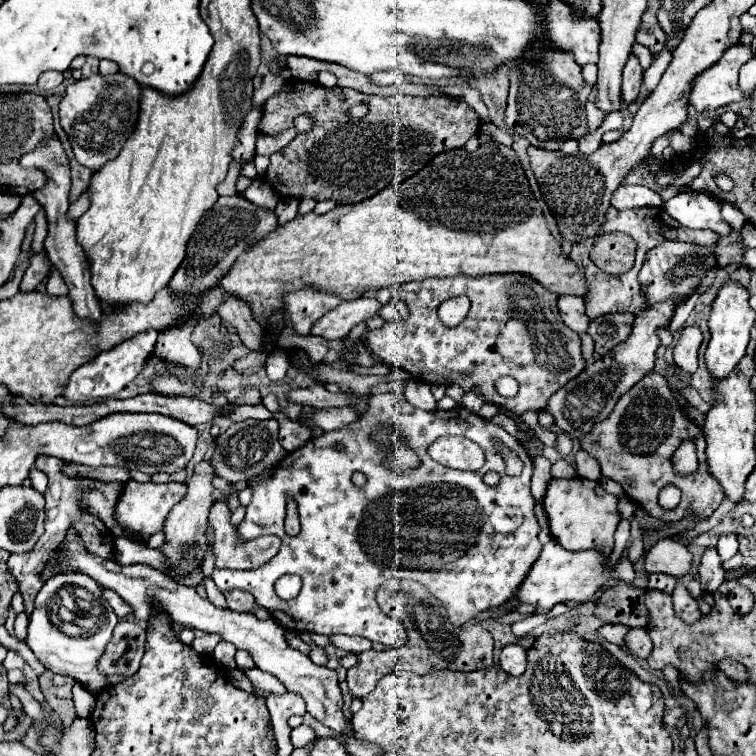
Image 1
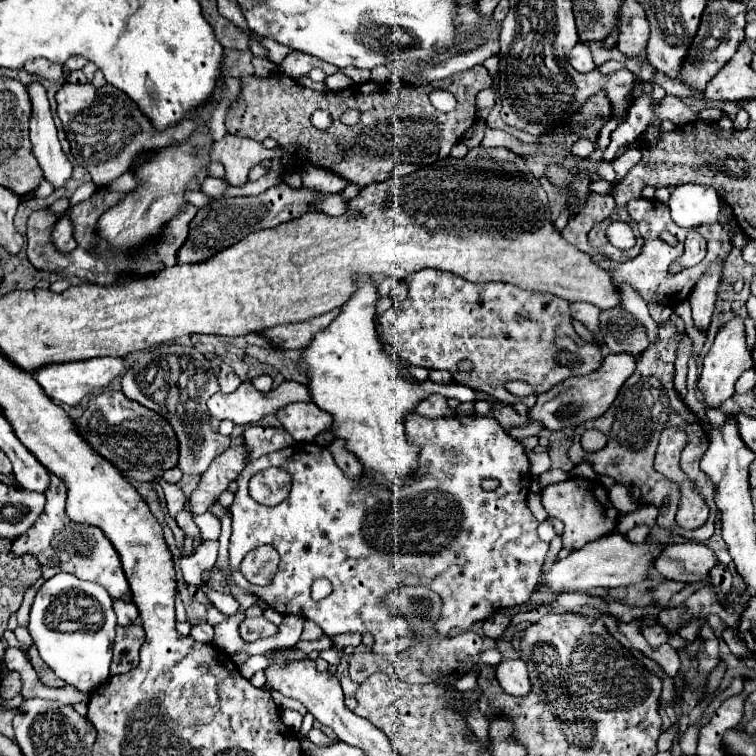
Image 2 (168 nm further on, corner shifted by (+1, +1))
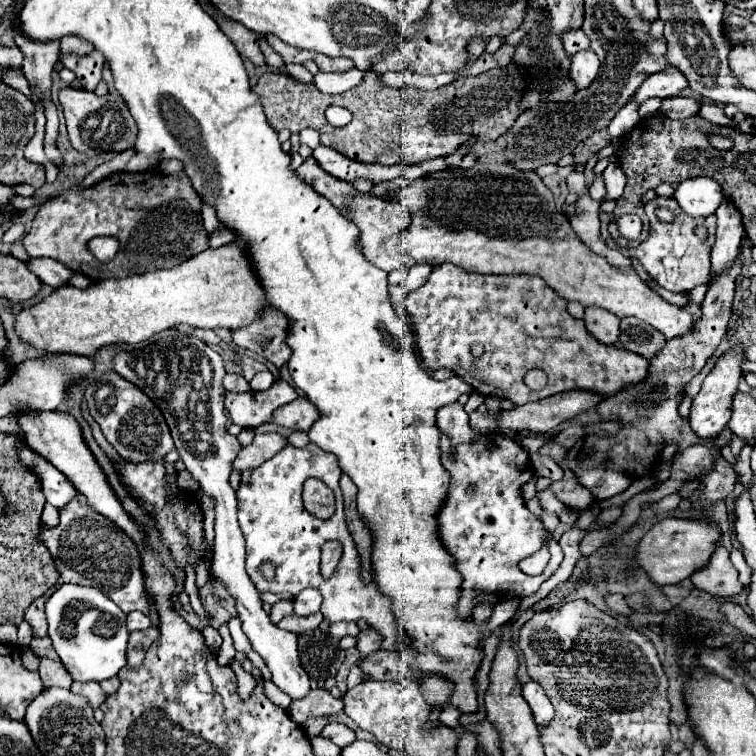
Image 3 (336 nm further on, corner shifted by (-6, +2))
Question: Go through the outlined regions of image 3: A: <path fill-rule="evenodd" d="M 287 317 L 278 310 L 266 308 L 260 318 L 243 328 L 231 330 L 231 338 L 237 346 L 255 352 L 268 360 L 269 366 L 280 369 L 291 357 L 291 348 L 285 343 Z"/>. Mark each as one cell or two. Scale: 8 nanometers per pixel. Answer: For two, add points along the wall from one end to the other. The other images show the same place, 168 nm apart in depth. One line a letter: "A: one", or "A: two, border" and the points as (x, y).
A: one

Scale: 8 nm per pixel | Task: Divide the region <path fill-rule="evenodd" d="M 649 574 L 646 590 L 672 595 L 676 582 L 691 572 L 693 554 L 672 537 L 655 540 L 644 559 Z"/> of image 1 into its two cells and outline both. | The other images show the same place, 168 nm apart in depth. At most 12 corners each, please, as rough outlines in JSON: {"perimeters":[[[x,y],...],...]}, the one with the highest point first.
{"perimeters":[[[672,537],[646,553],[649,575],[676,579],[691,572],[693,554]],[[653,573],[648,577],[646,590],[659,590],[670,595],[678,579]]]}

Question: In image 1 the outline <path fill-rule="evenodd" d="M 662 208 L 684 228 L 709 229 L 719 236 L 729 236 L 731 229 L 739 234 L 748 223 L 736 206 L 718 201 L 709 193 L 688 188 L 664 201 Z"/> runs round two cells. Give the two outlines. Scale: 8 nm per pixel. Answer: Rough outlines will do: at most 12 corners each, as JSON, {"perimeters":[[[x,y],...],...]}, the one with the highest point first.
{"perimeters":[[[684,188],[662,208],[684,228],[729,236],[720,201]],[[720,201],[721,216],[739,234],[748,223],[741,210]]]}

